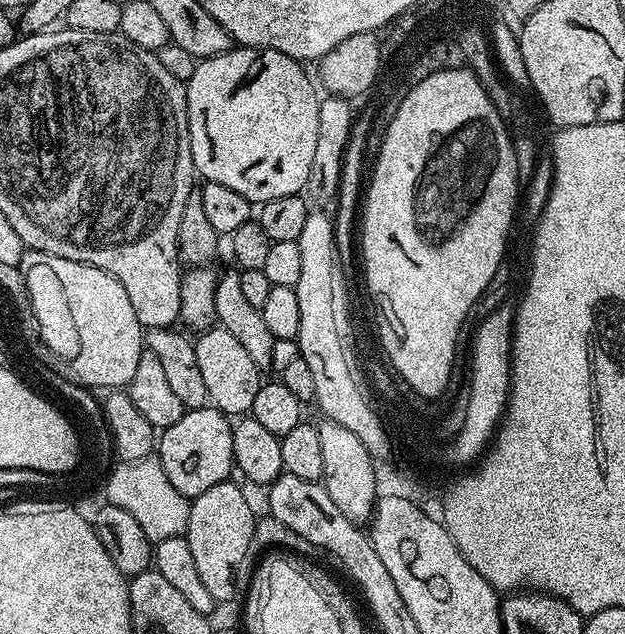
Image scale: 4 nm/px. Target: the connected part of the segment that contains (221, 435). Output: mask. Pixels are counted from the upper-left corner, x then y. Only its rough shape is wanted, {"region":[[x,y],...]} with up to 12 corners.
{"region":[[190,409],[158,437],[174,491],[202,495],[229,480],[233,422]]}

